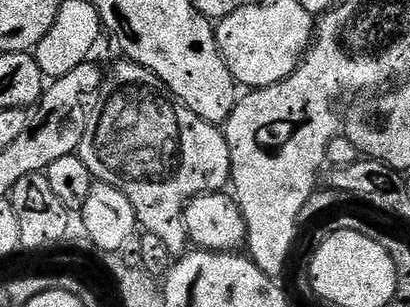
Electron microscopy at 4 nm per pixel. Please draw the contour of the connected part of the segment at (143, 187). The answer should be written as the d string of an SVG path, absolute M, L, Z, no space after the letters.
M120 57L109 71L103 72L99 97L100 112L93 123L83 124L78 139L80 159L86 161L86 169L90 169L93 180L106 185L120 183L118 193L123 193L126 201L134 205L136 222L149 236L156 232L154 227L150 229L150 225L160 225L160 236L155 241L162 241L172 257L185 254L190 247L184 224L184 211L189 201L199 195L223 192L232 177L230 149L223 130L217 124L202 121L198 113L174 98L153 71L127 57Z

